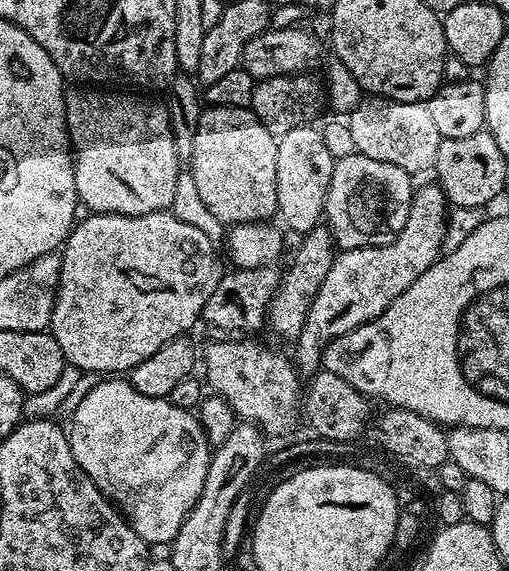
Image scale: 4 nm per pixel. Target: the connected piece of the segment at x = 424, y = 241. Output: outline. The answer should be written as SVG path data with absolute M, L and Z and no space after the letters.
M438 185L423 187L420 191L418 188L411 197L405 229L401 229L401 233L389 245L339 251L336 254L329 273L325 273L325 281L321 281L321 289L317 289L317 297L311 299L307 320L301 329L299 338L293 343L293 347L295 347L293 366L300 376L314 375L322 368L323 354L332 341L377 317L381 317L381 313L385 313L385 309L389 309L389 305L394 299L401 297L401 293L405 293L405 289L409 289L409 285L413 285L413 281L417 281L417 277L421 277L421 273L425 273L425 269L434 265L436 259L440 258L441 252L444 250L443 242L447 239L447 211L449 212L449 204L447 195L442 188Z

